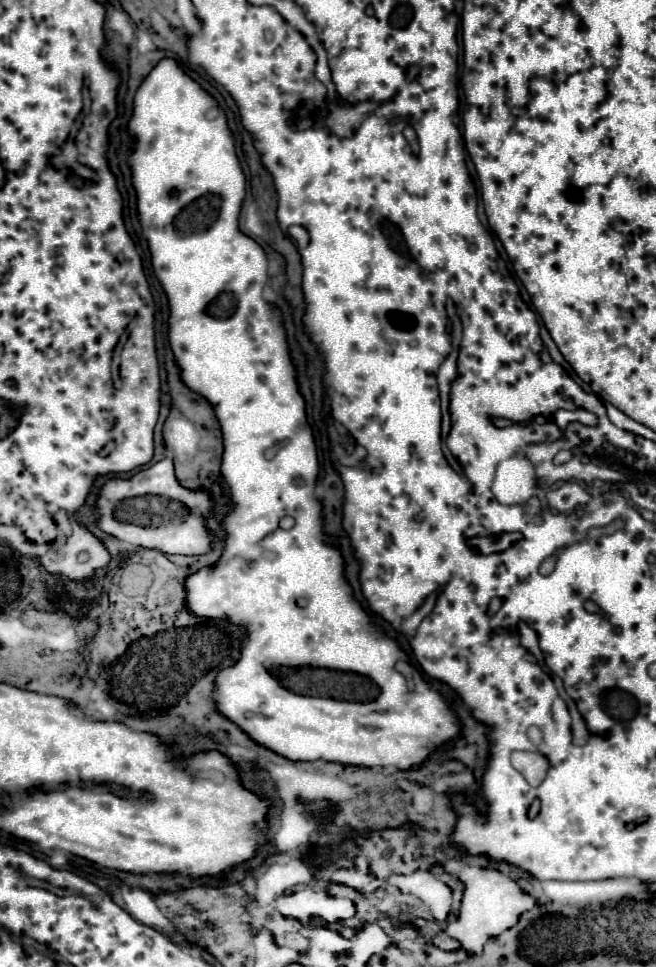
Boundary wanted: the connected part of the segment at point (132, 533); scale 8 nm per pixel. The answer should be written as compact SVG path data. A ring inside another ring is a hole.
M171 457L153 463L131 479L107 479L99 489L95 509L99 513L95 525L119 541L179 555L201 555L211 549L211 537L205 527L211 497L209 493L193 493L181 487L175 479Z

